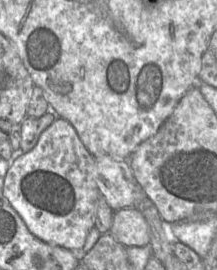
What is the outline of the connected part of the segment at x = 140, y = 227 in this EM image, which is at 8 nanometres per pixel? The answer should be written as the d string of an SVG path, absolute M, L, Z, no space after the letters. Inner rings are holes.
M136 207L114 211L112 225L108 233L125 247L150 244L148 222Z

